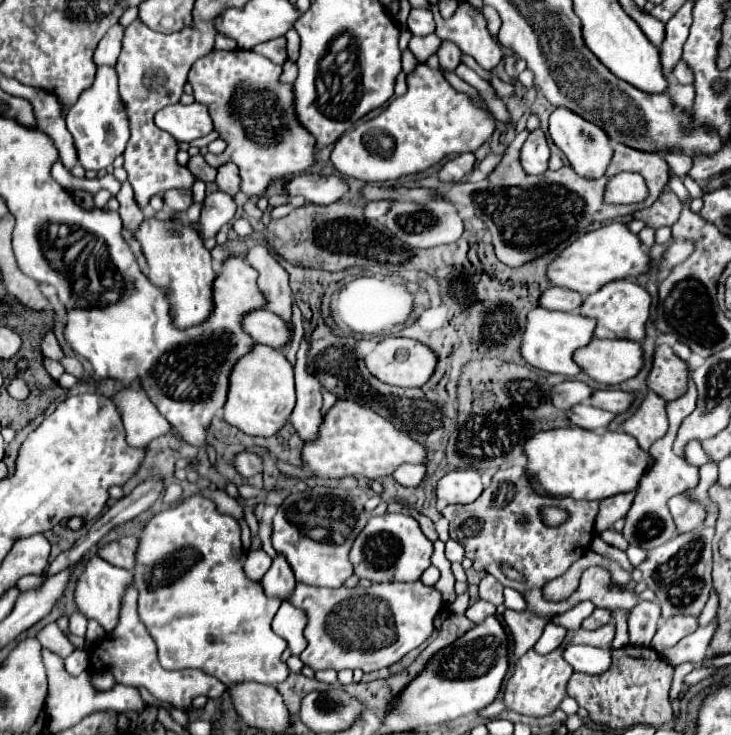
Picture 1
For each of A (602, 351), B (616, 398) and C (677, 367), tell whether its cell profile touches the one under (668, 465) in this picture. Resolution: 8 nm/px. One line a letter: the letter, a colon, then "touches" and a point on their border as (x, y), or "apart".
A: apart
B: apart
C: touches (681, 395)

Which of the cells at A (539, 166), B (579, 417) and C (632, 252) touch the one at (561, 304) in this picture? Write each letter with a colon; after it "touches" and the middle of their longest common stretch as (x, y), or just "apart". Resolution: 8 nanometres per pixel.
A: apart
B: apart
C: touches (569, 288)

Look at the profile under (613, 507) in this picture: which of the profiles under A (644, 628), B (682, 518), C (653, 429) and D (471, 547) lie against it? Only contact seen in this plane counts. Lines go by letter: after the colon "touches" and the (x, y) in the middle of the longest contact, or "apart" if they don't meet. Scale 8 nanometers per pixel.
A: apart
B: apart
C: apart
D: touches (595, 516)

